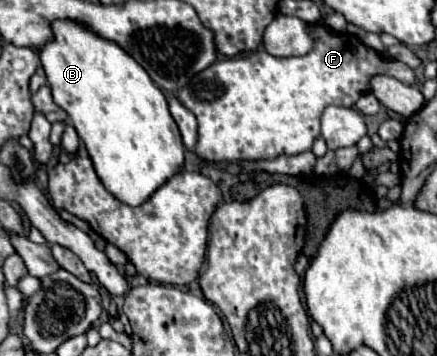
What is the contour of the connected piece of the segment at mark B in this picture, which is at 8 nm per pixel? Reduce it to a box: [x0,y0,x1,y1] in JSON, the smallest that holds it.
[40,21,186,207]

